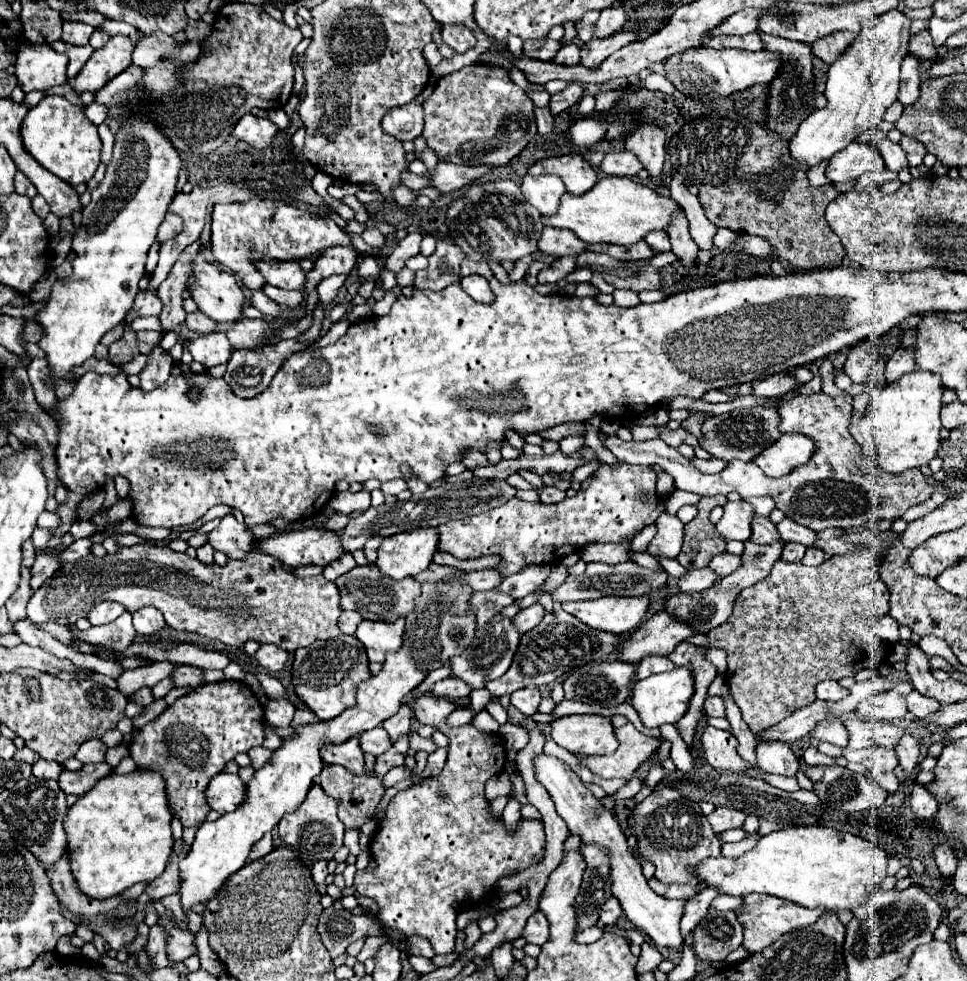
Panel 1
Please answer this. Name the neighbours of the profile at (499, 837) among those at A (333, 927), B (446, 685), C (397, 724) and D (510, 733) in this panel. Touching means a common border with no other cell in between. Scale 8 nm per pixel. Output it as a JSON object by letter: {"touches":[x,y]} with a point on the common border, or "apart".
{"A":{"touches":[379,920]},"B":{"touches":[444,697]},"C":{"touches":[411,709]},"D":{"touches":[502,741]}}

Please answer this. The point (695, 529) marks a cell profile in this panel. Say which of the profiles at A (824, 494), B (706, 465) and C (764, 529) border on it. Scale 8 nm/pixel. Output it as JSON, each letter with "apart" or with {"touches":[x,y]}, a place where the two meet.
{"A":{"touches":[714,494]},"B":"apart","C":"apart"}

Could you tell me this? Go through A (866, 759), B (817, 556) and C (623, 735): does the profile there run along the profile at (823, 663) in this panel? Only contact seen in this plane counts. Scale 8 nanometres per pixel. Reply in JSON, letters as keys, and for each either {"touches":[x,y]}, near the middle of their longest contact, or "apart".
{"A":"apart","B":{"touches":[815,565]},"C":"apart"}

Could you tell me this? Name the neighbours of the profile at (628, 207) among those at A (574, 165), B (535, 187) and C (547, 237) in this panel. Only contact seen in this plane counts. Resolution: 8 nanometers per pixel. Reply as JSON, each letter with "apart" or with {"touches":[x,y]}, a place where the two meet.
{"A":{"touches":[583,192]},"B":{"touches":[558,207]},"C":{"touches":[568,230]}}

